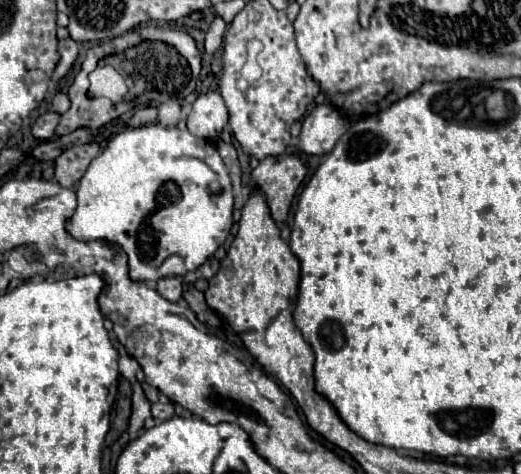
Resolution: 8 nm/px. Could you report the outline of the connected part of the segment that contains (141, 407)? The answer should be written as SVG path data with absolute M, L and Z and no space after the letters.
M139 382L132 386L130 428L128 432L138 432L144 426L144 420L150 416L150 402L146 400Z

